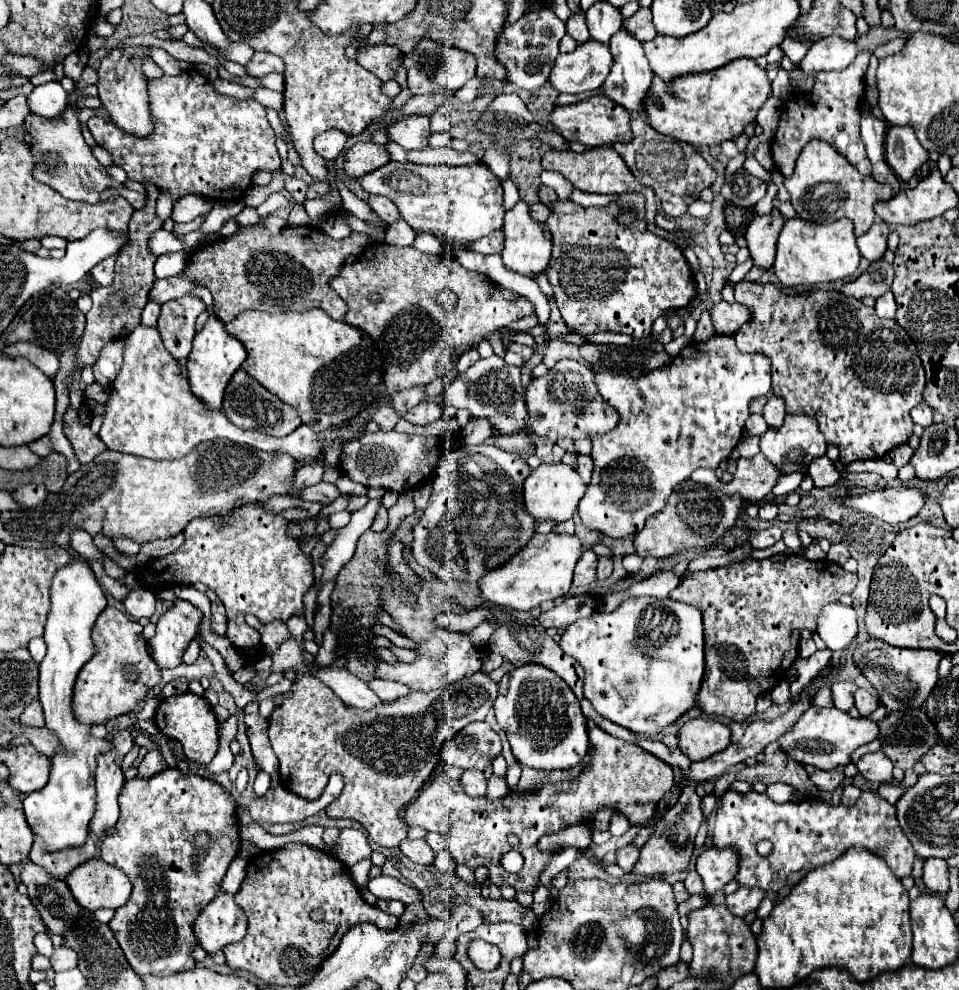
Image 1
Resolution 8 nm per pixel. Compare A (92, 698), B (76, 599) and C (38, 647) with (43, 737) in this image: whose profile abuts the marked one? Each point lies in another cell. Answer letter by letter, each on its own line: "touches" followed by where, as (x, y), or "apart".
A: apart
B: touches (58, 740)
C: apart

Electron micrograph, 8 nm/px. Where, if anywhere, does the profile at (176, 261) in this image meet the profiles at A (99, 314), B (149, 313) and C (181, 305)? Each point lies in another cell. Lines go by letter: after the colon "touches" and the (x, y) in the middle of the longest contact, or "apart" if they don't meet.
A: touches (153, 268)
B: apart
C: apart

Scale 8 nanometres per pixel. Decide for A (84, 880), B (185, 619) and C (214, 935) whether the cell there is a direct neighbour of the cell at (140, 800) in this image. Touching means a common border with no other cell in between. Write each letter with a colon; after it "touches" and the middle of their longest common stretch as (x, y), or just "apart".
A: touches (122, 872)
B: apart
C: touches (197, 916)

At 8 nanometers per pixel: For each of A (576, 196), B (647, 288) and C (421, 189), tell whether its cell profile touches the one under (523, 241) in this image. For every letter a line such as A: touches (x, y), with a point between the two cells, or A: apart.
A: apart
B: touches (551, 245)
C: touches (503, 219)

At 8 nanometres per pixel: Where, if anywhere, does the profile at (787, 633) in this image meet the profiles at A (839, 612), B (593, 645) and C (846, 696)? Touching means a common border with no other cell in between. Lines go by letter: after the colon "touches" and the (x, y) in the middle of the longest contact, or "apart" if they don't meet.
A: touches (820, 613)
B: touches (703, 640)
C: apart

